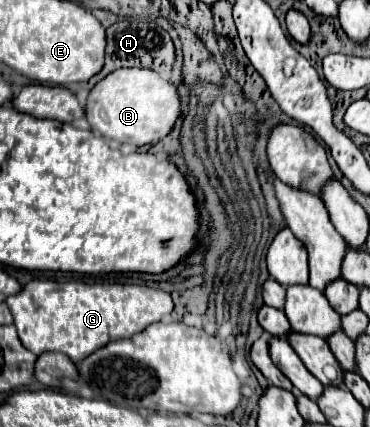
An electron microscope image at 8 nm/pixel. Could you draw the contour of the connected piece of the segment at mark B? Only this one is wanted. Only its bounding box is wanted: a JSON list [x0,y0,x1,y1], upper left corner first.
[85,69,181,145]

